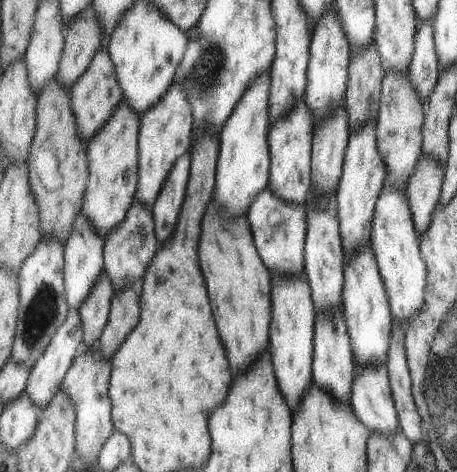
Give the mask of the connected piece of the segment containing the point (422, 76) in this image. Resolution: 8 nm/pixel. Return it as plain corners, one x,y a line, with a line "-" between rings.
427,20
417,25
413,62
408,69
411,84
419,94
419,98
423,98
425,105
437,84
440,70
439,56
434,42
433,20

